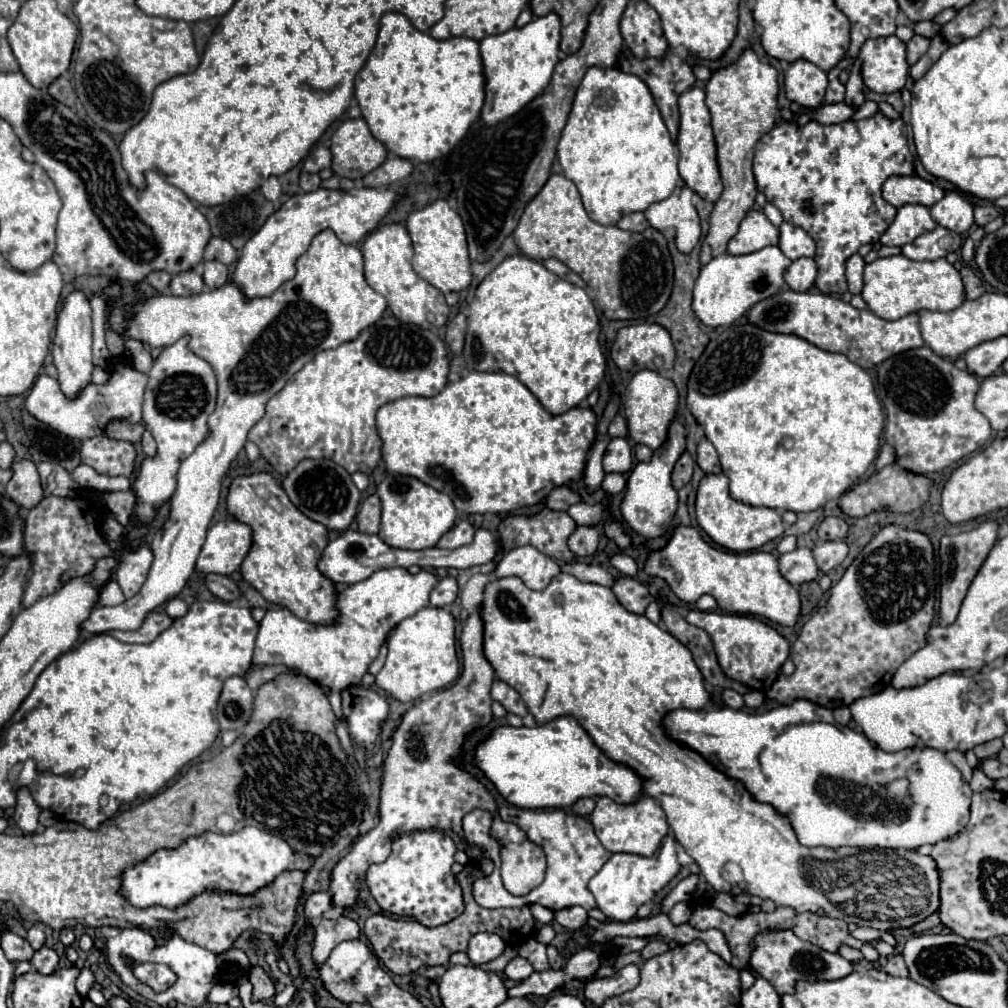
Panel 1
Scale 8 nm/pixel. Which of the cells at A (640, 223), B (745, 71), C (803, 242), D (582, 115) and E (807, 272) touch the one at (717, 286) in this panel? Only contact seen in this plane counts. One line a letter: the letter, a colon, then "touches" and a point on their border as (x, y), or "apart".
A: apart
B: touches (713, 257)
C: touches (784, 253)
D: apart
E: touches (784, 271)

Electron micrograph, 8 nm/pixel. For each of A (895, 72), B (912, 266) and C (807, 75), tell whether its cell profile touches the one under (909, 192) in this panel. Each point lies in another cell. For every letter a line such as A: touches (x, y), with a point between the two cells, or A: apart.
A: apart
B: apart
C: apart

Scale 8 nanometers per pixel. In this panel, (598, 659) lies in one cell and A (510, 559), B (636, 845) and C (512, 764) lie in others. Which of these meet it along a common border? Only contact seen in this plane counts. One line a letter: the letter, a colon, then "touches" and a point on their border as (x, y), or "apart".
A: touches (525, 583)
B: touches (662, 808)
C: touches (599, 747)

